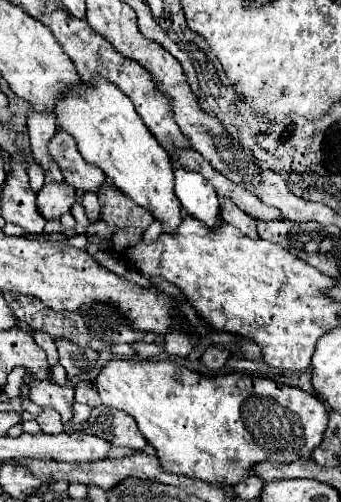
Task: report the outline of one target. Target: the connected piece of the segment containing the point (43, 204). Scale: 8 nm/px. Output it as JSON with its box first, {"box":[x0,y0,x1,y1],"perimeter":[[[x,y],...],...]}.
{"box":[37,182,75,218],"perimeter":[[[49,182],[37,194],[39,212],[49,218],[61,218],[75,204],[75,188],[65,182]]]}

